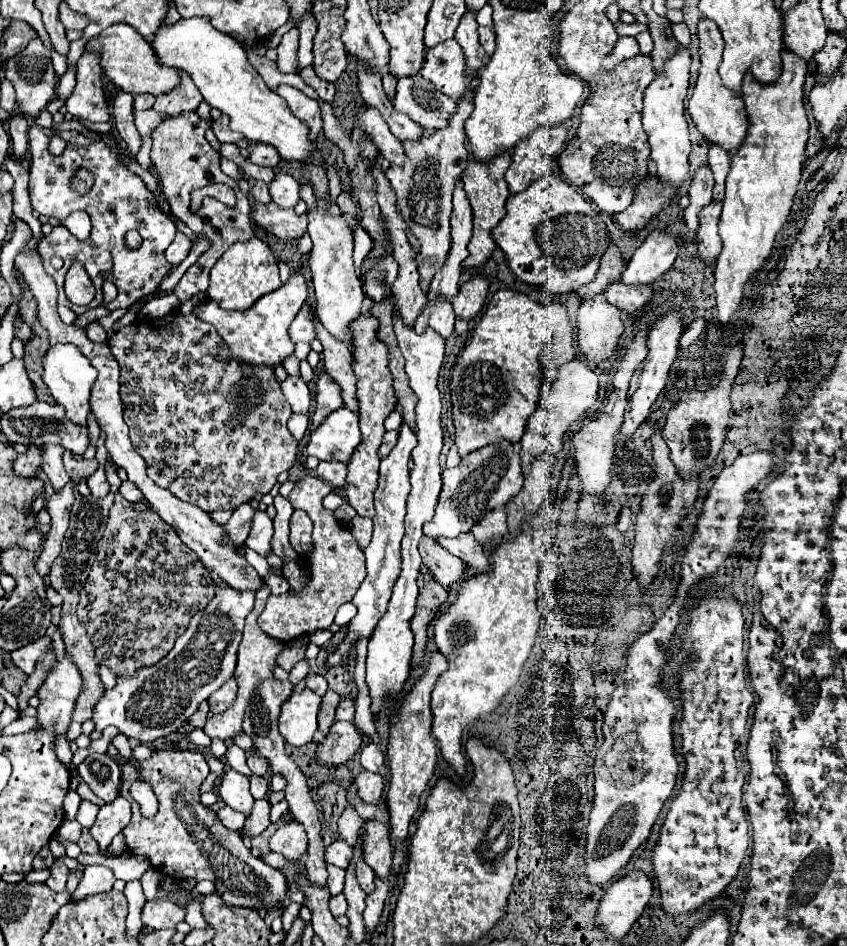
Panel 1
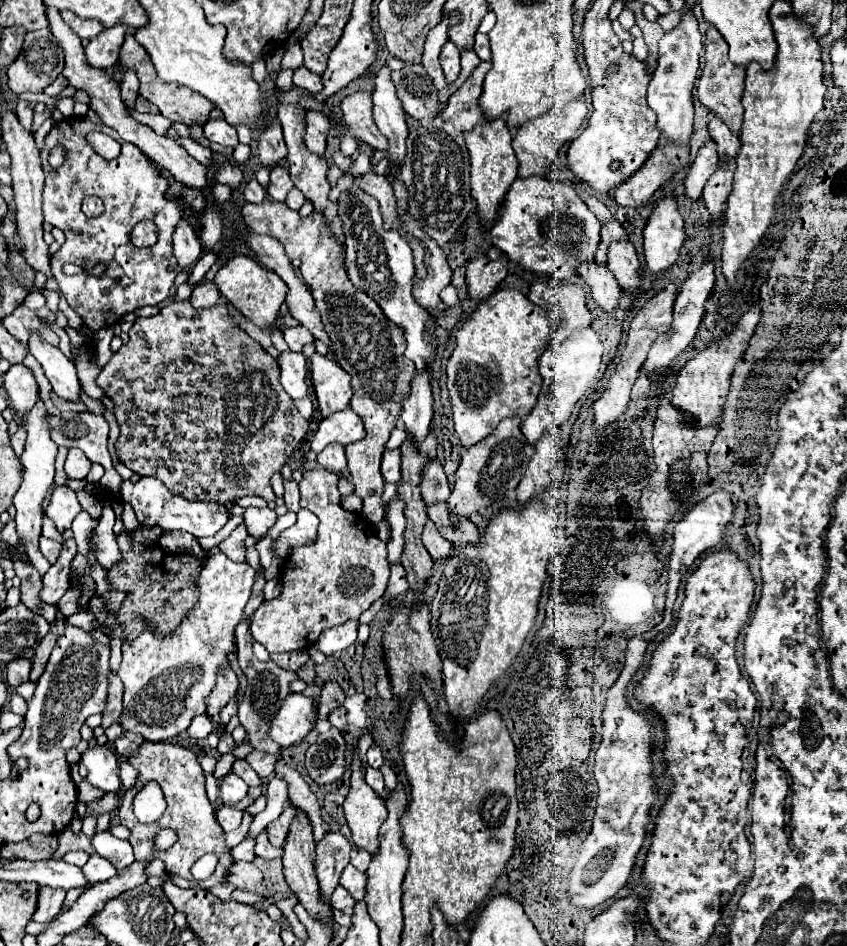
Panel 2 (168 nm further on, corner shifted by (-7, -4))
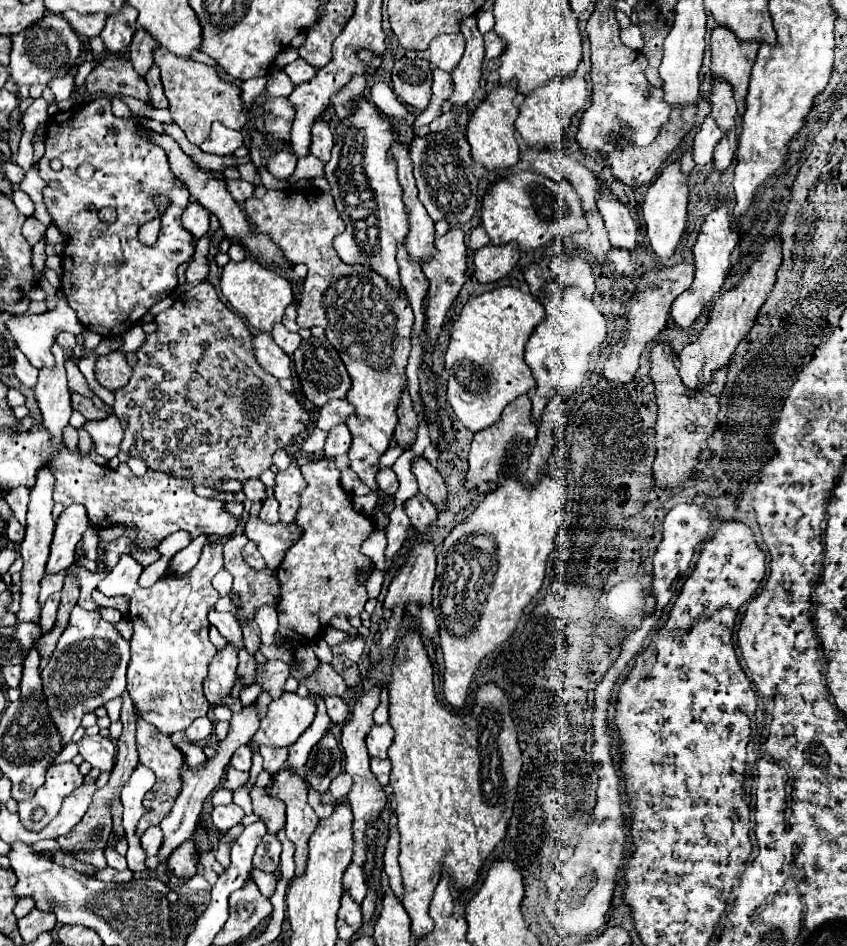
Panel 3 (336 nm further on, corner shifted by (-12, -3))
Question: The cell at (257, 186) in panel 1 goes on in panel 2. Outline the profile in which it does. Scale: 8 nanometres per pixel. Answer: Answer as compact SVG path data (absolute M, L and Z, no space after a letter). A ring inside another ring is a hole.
M255 178L243 184L243 196L245 196L247 202L255 202L255 204L259 204L259 202L263 202L265 194L267 194L267 190L265 190Z

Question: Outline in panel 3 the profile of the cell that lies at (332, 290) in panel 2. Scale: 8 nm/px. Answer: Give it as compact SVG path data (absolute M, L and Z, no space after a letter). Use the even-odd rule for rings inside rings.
M308 187L304 191L292 191L292 189L268 189L264 197L252 197L246 201L244 207L248 221L256 229L256 233L268 233L276 245L280 245L286 259L292 263L292 267L298 263L304 263L308 267L308 275L302 285L300 293L300 307L298 307L298 325L300 327L314 327L320 325L326 331L326 339L334 345L334 349L340 353L340 359L344 361L348 375L352 379L352 387L346 395L348 403L354 405L356 417L348 419L348 429L352 433L352 447L348 451L350 467L356 471L360 481L368 485L370 489L376 489L376 471L380 469L380 457L390 447L394 439L394 429L398 423L398 403L400 395L406 389L406 365L408 355L412 349L410 335L414 325L414 313L406 299L396 299L396 291L380 279L380 275L368 271L368 267L360 265L344 265L340 257L334 251L334 237L344 231L344 221L340 219L340 213L336 211L336 203L332 195L320 193L314 187Z

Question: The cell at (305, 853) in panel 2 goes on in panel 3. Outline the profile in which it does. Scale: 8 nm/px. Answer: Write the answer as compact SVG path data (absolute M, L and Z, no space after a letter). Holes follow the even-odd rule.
M282 769L280 773L276 773L268 793L286 803L286 837L296 847L294 861L296 861L296 875L300 877L306 871L308 839L316 831L318 821L320 821L314 809L308 805L306 781Z

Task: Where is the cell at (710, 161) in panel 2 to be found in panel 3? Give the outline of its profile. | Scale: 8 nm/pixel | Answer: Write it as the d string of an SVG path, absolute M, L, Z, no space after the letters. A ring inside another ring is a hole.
M706 117L700 125L700 131L696 133L696 139L694 139L694 163L698 167L706 167L712 163L714 147L718 145L718 141L722 137L724 137L724 133L718 129L714 119Z

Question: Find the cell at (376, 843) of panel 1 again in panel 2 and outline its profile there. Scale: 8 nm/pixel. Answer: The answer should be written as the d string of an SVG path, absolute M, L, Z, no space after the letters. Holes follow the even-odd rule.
M355 746L351 762L351 790L343 802L343 810L353 832L353 842L359 848L375 854L379 848L379 826L387 818L387 808L385 800L367 786L363 776L365 772L361 768L361 758Z

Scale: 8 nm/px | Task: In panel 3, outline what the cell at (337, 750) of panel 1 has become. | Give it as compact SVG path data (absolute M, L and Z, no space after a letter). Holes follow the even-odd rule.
M328 731L314 747L306 763L306 781L318 791L324 793L330 787L330 781L342 771L342 751L336 737Z

